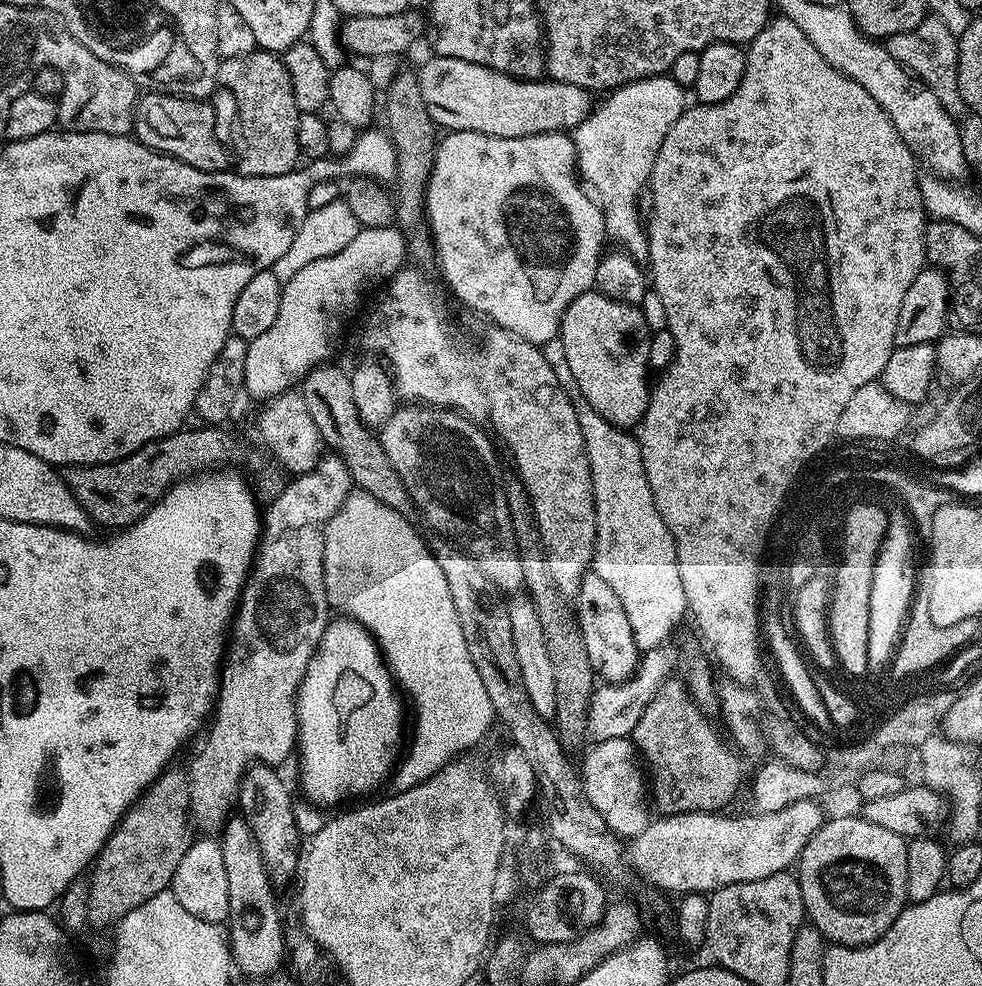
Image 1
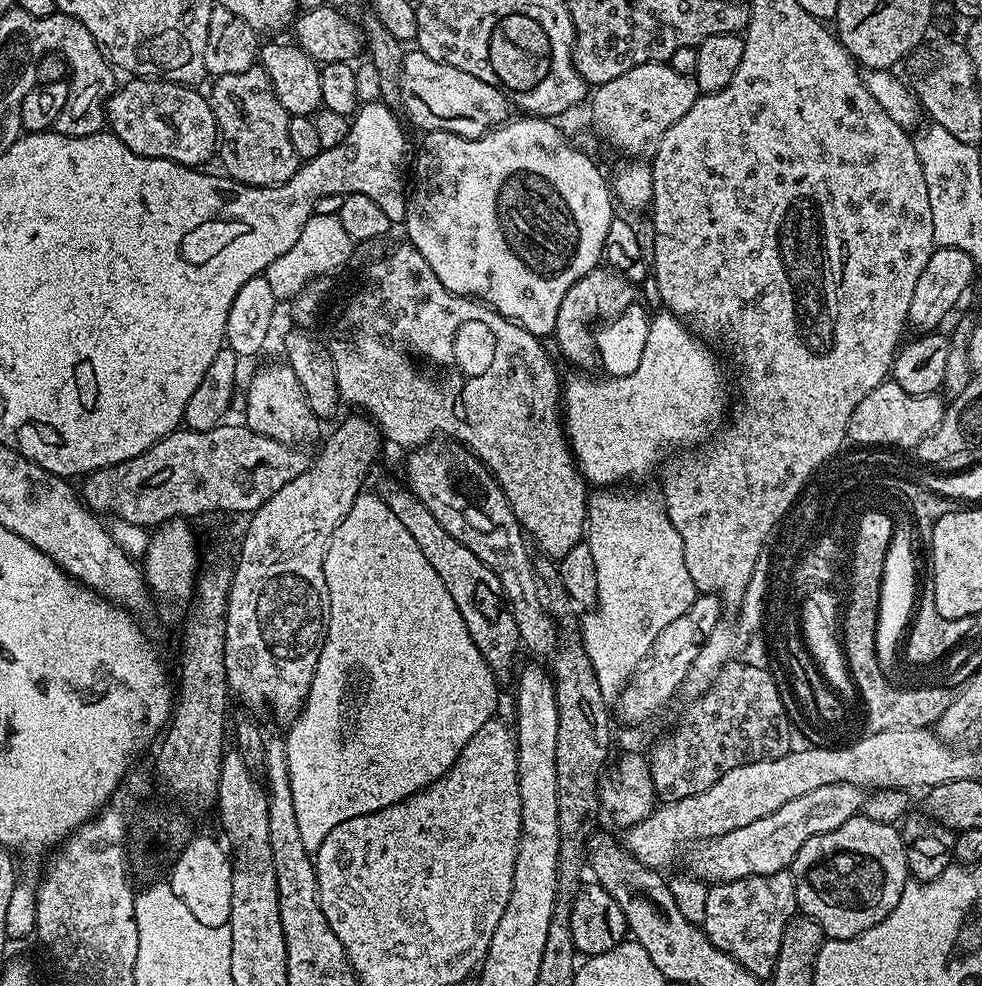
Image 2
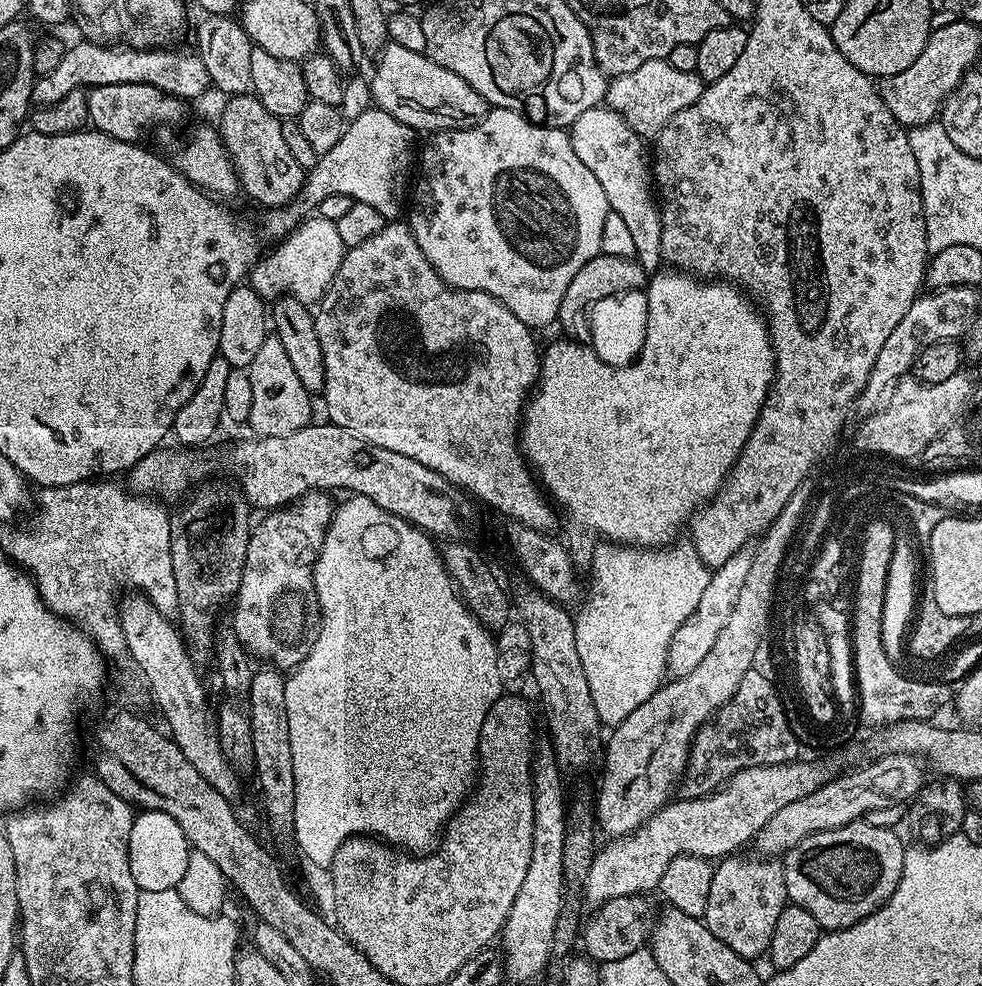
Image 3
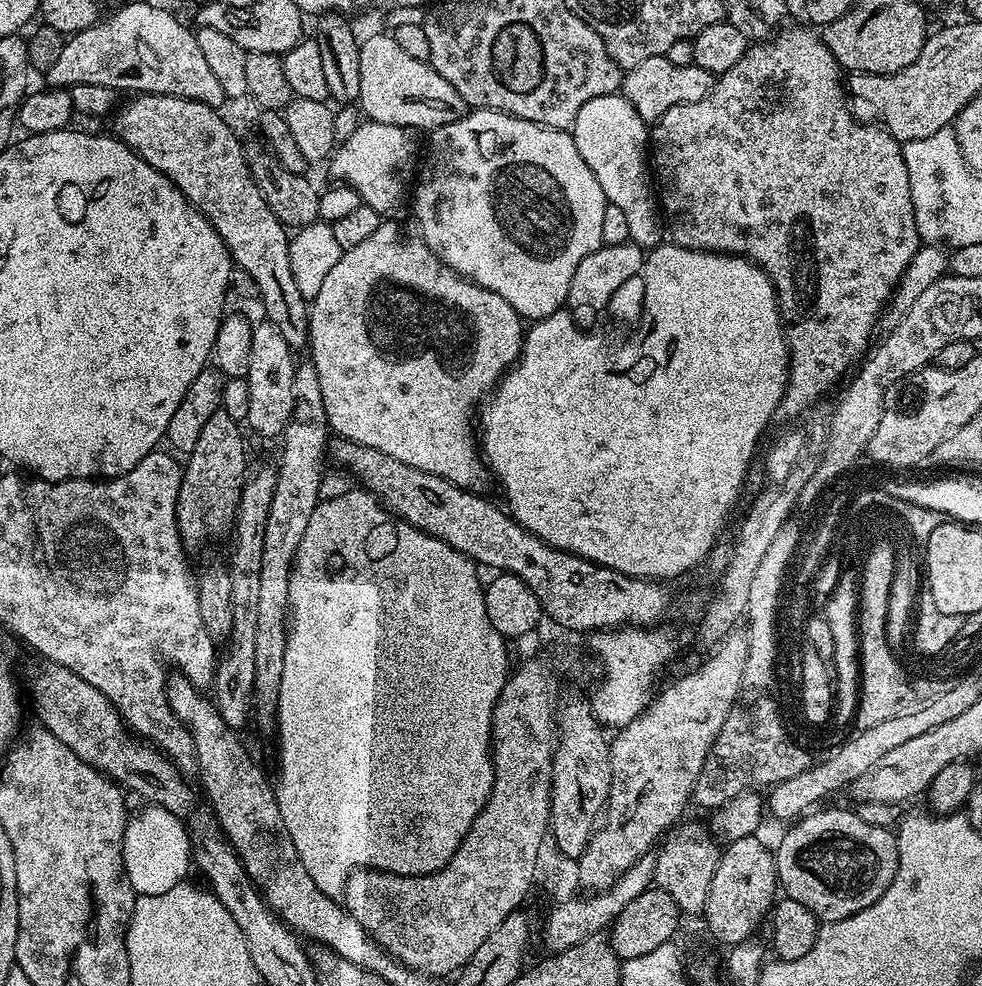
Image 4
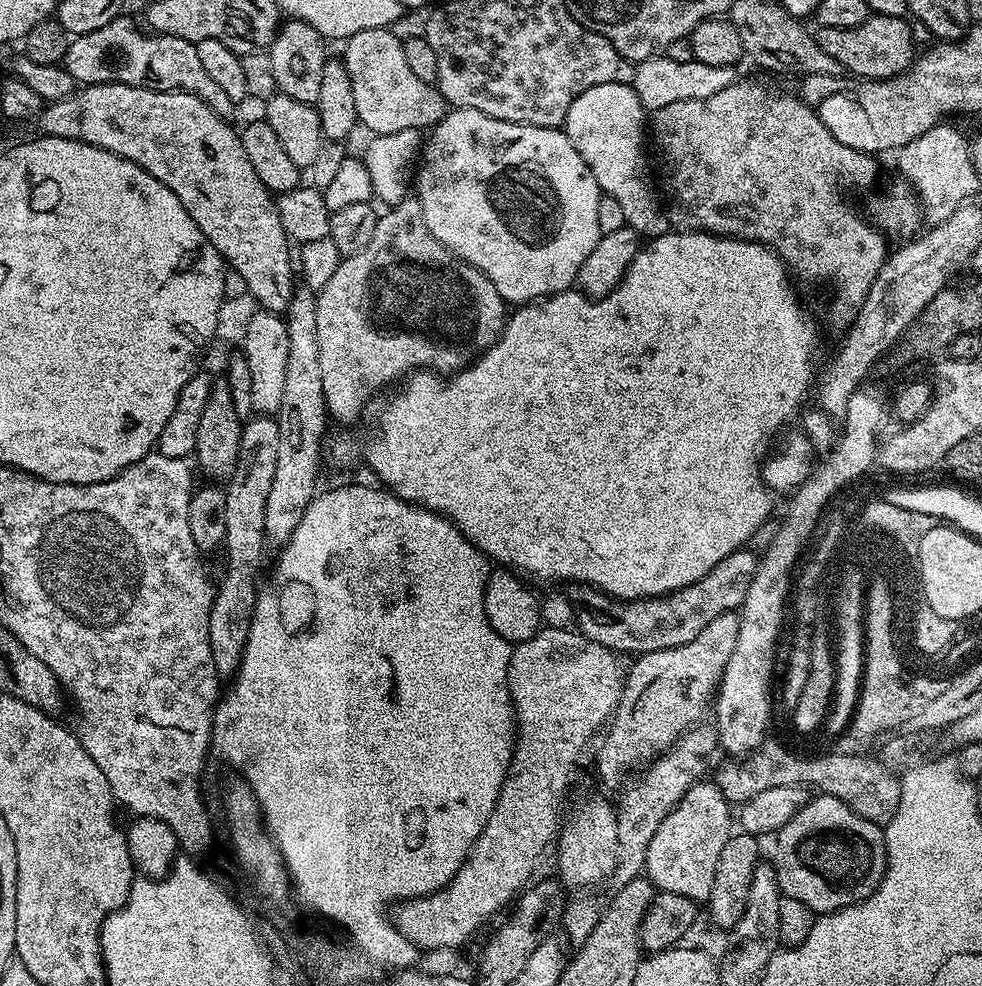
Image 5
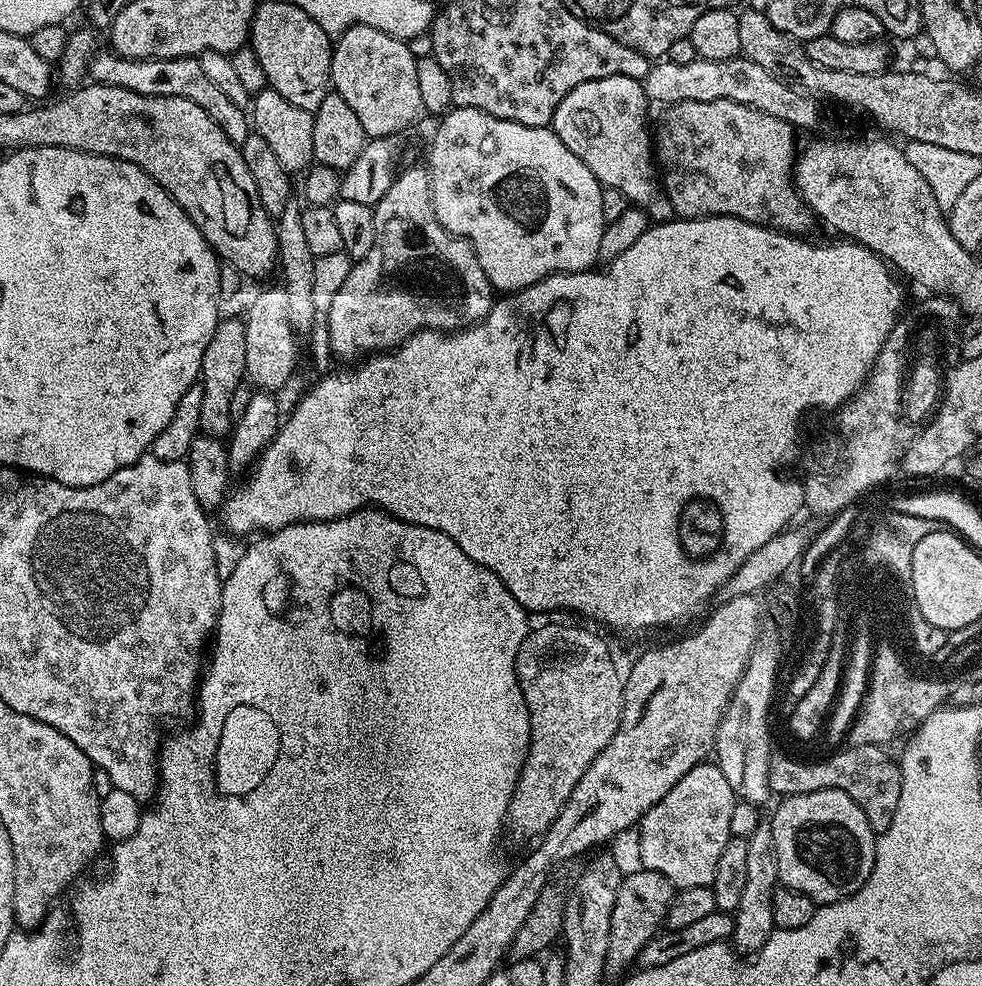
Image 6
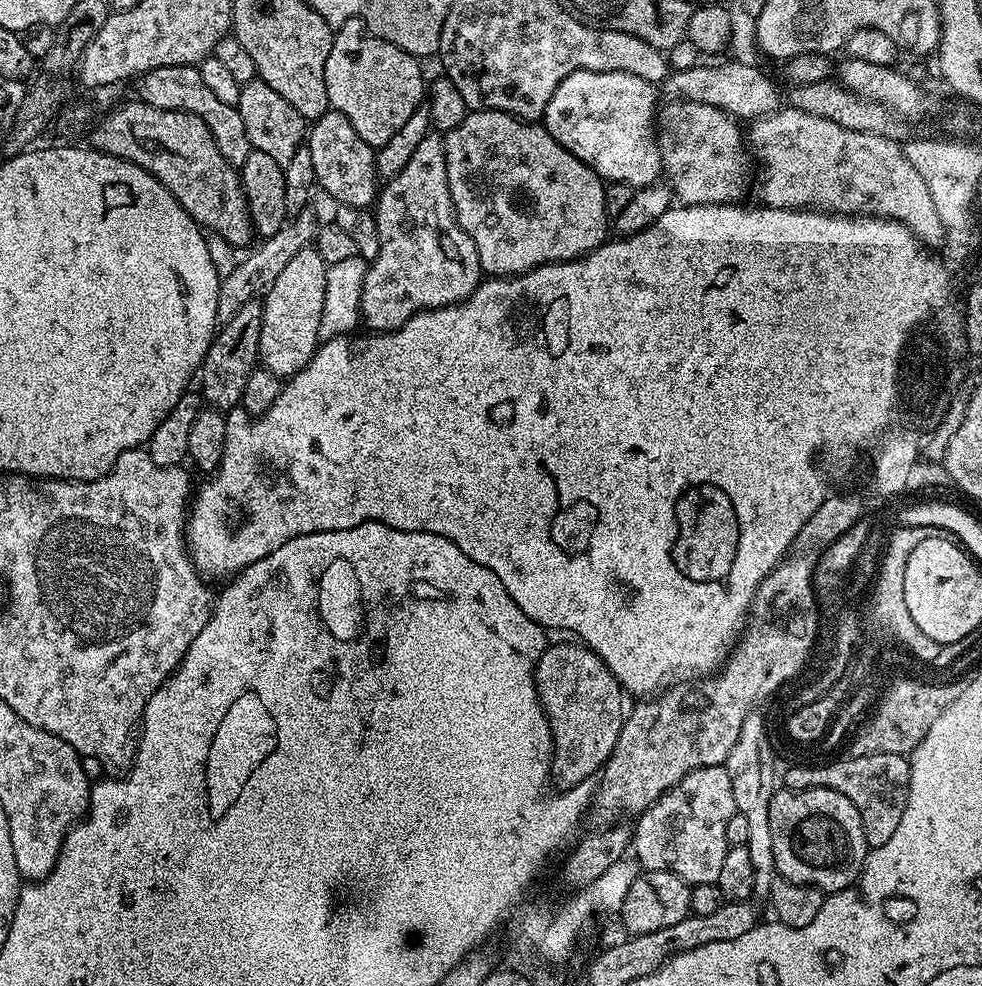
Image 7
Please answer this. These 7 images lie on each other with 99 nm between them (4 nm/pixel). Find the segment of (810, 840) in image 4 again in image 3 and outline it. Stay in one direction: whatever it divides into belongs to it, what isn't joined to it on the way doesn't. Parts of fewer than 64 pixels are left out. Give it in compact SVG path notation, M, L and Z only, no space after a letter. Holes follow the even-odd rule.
M861 818L841 828L819 832L798 842L798 846L785 852L782 857L789 901L810 910L810 914L814 914L814 918L820 923L821 929L829 932L862 922L862 918L879 910L890 899L898 886L898 878L902 878L906 844L896 834L890 828L870 826Z

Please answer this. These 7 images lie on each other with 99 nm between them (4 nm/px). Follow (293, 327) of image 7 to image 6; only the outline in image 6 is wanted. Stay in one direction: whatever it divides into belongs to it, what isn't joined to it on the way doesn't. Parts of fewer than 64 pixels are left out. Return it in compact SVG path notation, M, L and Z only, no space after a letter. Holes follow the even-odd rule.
M276 286L258 293L248 308L244 325L247 379L260 390L286 387L288 379L296 372L296 340L298 340L297 332L290 326L290 305L289 299L286 298L286 290L282 286Z

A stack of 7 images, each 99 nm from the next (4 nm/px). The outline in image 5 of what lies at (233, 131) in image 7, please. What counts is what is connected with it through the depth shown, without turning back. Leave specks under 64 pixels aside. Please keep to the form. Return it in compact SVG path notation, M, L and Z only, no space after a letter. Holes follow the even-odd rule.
M121 14L114 22L106 22L106 26L99 30L90 30L90 34L82 34L69 43L62 66L75 78L77 85L117 83L159 92L185 92L206 102L206 106L210 106L210 110L214 110L214 114L223 120L233 119L232 115L238 108L237 101L231 100L210 79L193 41L153 34L126 17Z

